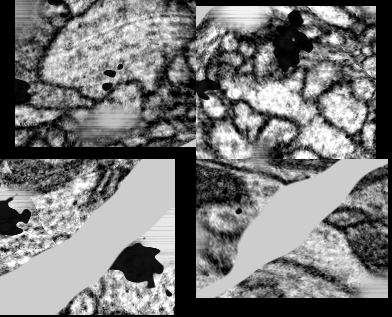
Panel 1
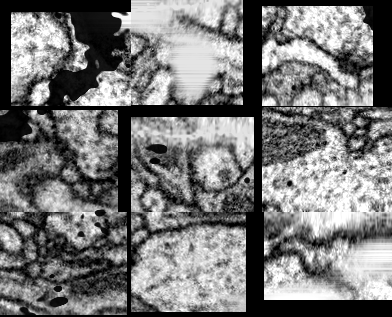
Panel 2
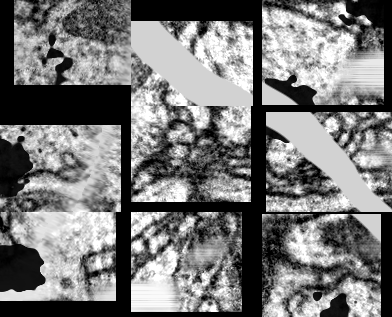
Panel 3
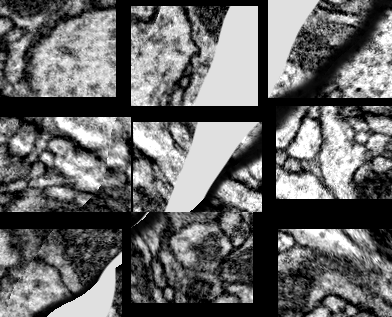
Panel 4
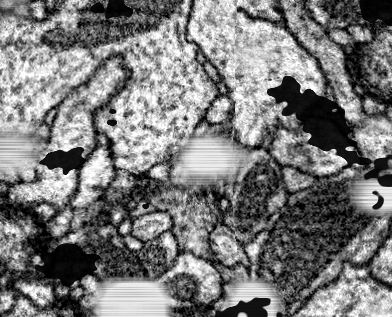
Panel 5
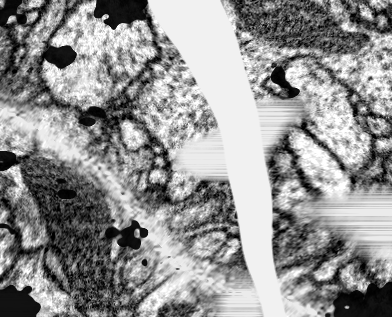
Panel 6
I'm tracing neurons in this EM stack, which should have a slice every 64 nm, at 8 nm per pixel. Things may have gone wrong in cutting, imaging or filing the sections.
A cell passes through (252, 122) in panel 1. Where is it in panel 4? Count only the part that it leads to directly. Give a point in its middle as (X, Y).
(239, 231)

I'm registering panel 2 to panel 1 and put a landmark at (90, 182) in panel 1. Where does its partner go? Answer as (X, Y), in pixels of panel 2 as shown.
(324, 150)

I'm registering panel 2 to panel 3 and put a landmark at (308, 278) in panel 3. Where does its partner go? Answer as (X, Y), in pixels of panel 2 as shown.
(334, 249)

